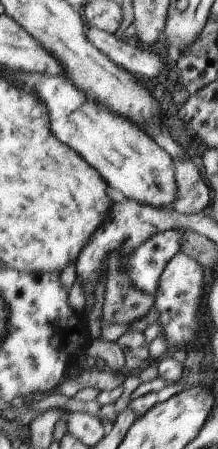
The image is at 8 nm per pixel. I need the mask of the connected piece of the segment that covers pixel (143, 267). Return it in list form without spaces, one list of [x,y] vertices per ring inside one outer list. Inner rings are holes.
[[[184,229],[166,230],[158,232],[152,238],[140,244],[132,254],[126,258],[124,268],[120,270],[130,276],[130,282],[134,288],[144,290],[144,294],[153,296],[158,284],[158,278],[166,263],[180,248],[180,242]]]

